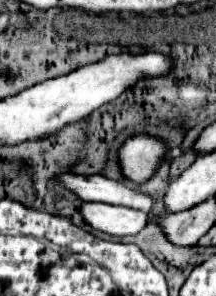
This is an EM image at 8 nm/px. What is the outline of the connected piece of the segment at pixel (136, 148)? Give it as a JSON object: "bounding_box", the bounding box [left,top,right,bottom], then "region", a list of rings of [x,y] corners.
{"bounding_box":[119,135,163,183],"region":[[[147,135],[127,139],[119,151],[119,163],[123,173],[137,183],[147,181],[153,175],[153,171],[161,163],[161,157],[163,157],[161,141]]]}

